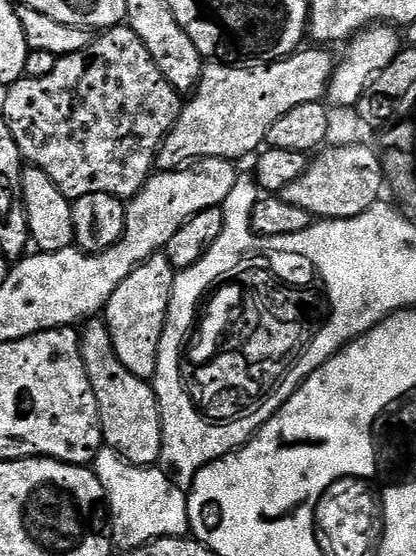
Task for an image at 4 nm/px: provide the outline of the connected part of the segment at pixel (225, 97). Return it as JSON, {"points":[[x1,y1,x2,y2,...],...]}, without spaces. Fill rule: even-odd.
{"points":[[308,48,267,63,205,64,194,92,183,102,178,119,156,153,155,168,171,171,206,157,235,162,236,157,255,154,267,142,270,127,288,114,290,107,324,101,334,57,324,50,327,48]]}

